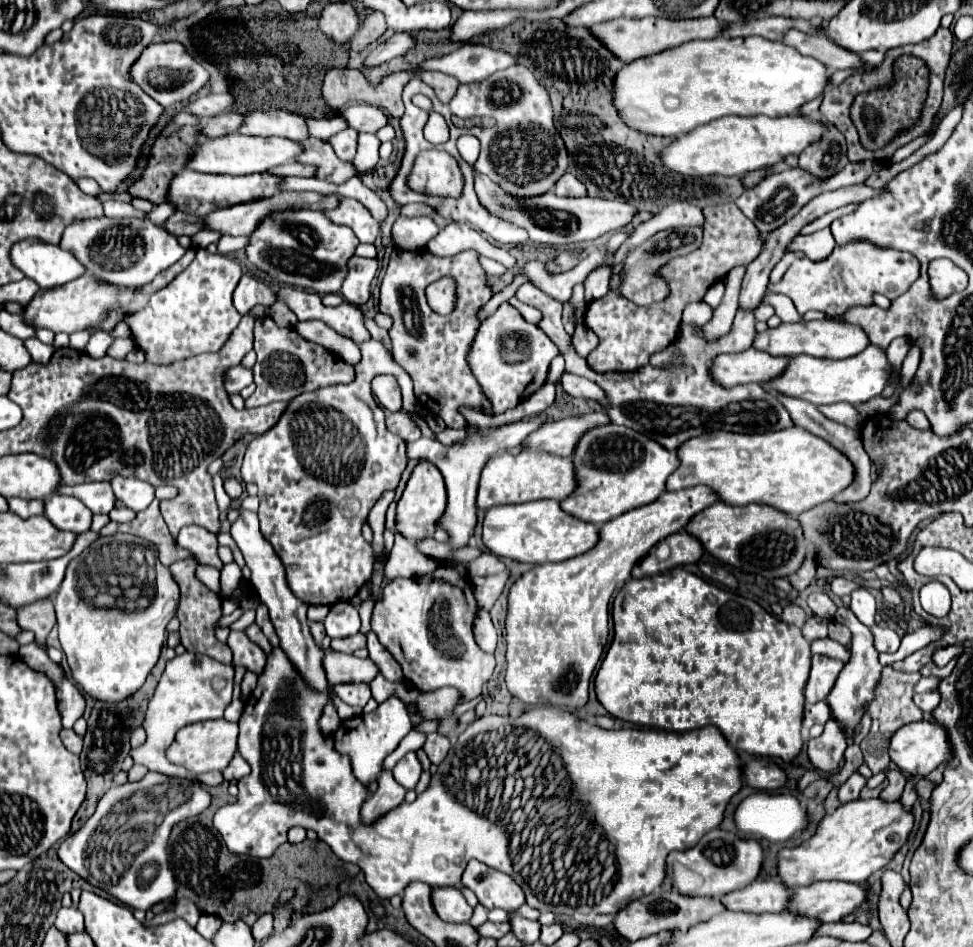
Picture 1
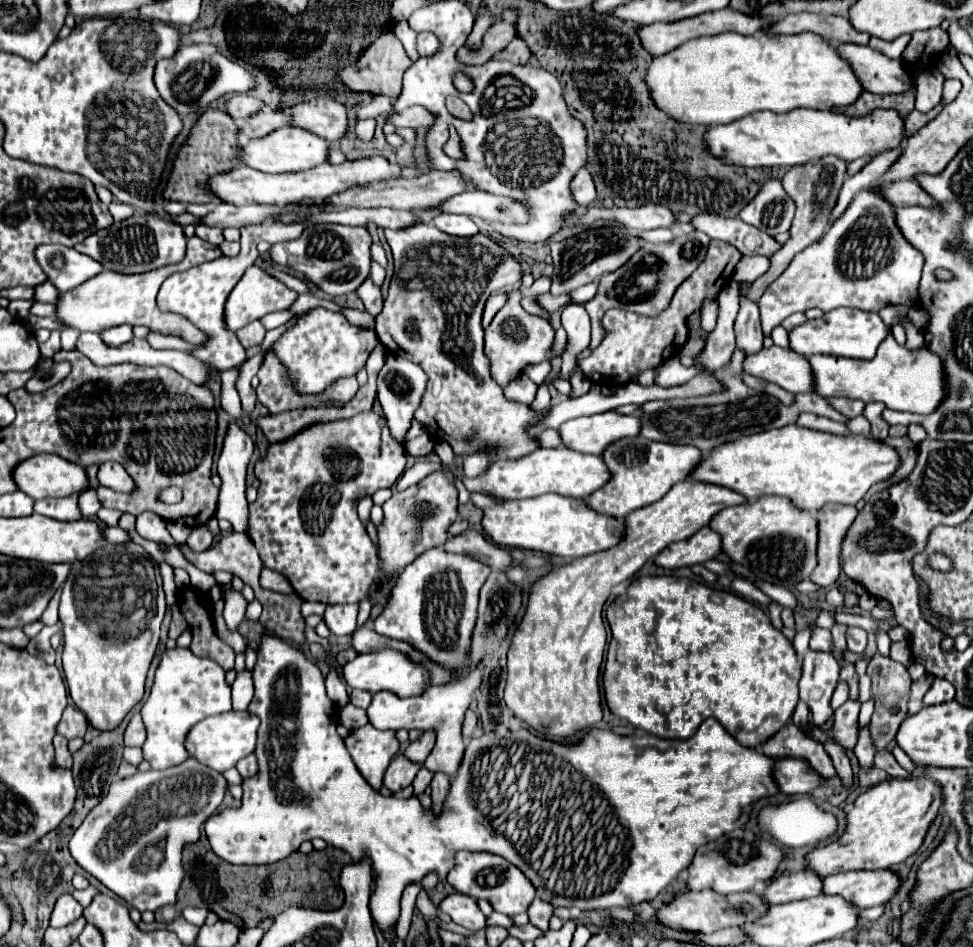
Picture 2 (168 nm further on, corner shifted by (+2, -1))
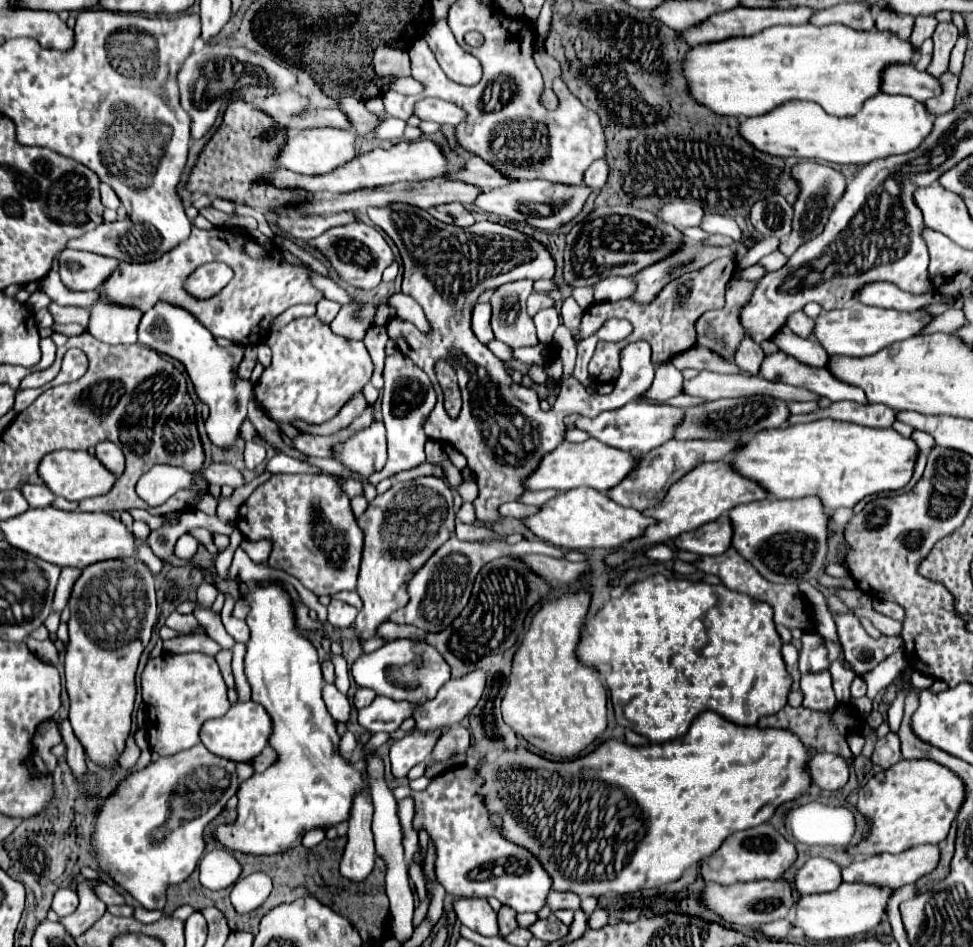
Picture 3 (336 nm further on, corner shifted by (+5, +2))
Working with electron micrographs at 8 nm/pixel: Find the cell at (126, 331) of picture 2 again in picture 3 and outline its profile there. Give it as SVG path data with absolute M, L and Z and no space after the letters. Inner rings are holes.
M101 302L89 312L89 334L105 340L107 344L137 344L137 324L141 320L139 310Z

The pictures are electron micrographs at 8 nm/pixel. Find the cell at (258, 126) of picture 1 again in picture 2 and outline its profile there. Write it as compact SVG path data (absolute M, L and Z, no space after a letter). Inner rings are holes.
M320 97L298 103L292 109L292 123L314 131L328 141L338 141L348 131L348 111L346 105L336 99Z

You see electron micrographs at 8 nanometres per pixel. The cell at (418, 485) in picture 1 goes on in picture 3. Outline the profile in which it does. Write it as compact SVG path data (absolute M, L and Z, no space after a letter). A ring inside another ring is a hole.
M423 476L407 482L395 482L385 494L379 494L369 508L357 518L363 534L365 548L361 560L361 572L357 592L363 600L363 610L355 620L355 630L361 640L375 634L377 626L389 618L389 614L407 602L405 586L409 578L421 568L427 558L451 538L455 530L453 496L445 480L435 476Z

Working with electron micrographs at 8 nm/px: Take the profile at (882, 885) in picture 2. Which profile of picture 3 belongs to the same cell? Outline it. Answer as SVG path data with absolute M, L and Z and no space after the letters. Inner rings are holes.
M915 846L913 850L905 850L901 854L877 854L873 858L855 860L847 868L841 870L843 882L861 882L877 888L891 888L897 890L905 884L913 884L923 874L931 872L939 862L939 848L937 846Z

